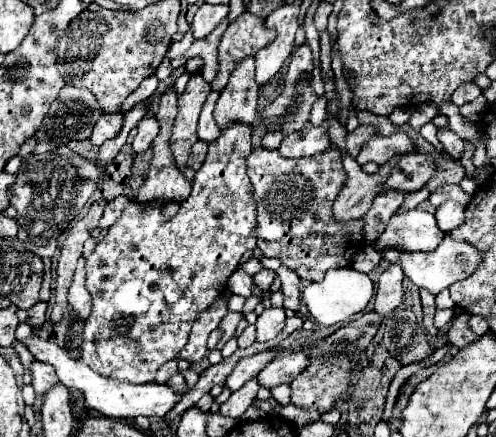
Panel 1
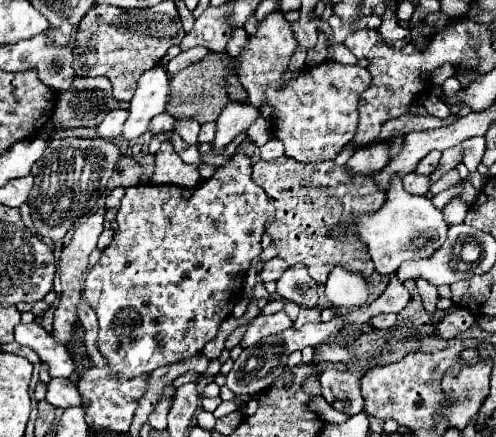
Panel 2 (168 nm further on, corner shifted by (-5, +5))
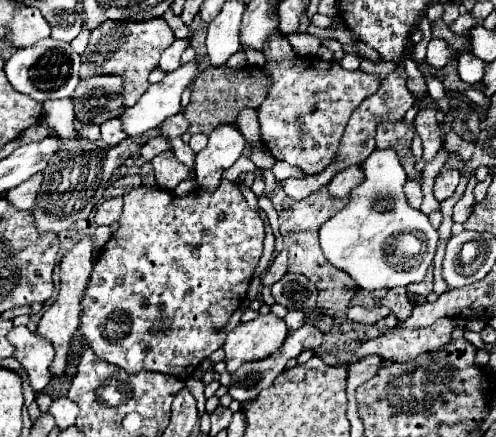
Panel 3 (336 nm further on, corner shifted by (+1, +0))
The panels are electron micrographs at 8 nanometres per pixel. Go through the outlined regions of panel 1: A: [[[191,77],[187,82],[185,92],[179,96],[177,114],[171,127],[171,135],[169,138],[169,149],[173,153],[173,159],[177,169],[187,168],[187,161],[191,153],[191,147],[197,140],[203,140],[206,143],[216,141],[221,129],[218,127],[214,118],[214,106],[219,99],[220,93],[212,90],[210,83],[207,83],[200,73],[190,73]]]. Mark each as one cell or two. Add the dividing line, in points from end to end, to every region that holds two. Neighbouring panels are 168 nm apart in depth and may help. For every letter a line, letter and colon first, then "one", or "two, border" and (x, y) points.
A: two, border (212, 90), (206, 96), (198, 115), (196, 133), (199, 139)

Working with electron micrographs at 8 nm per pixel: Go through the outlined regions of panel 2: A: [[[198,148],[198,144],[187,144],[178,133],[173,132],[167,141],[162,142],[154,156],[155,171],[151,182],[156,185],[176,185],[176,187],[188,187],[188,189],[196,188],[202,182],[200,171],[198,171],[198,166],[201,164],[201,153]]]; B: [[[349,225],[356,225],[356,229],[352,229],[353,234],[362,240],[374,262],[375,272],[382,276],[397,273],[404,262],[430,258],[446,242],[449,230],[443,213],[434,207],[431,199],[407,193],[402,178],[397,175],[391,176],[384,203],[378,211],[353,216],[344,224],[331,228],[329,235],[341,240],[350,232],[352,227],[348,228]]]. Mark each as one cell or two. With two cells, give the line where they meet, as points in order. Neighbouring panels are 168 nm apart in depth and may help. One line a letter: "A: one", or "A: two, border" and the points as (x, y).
A: two, border (168, 140), (173, 150), (184, 161), (198, 165)
B: one

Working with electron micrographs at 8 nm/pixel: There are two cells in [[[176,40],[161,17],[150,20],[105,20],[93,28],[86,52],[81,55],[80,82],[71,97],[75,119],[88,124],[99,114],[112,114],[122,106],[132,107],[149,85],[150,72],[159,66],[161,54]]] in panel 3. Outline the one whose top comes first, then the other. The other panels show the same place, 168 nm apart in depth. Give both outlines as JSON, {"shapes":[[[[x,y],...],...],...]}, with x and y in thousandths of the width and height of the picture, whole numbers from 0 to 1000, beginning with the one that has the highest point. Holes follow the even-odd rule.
{"shapes":[[[[325,39],[302,46],[212,46],[188,64],[173,119],[163,126],[159,178],[238,174],[244,185],[242,224],[248,240],[266,245],[300,195],[302,165],[321,151],[325,124],[355,92],[351,71]]],[[[230,172],[161,181],[143,222],[151,272],[177,284],[200,261],[226,261],[246,247],[248,233],[240,217],[246,190]]]]}

